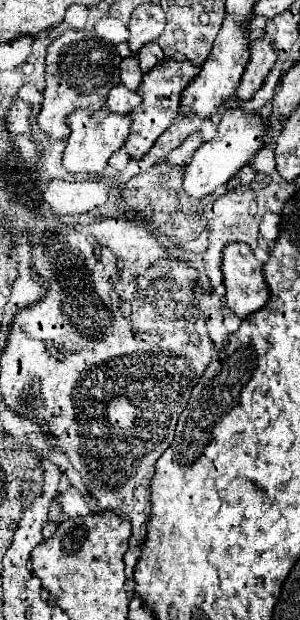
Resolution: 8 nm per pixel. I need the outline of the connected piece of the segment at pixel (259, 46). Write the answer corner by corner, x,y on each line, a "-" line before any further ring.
267,35
257,37
251,43
251,61
245,67
245,73
241,77
241,85
237,87
237,97
247,101
263,85
263,81
275,61
277,61
277,51
273,47
271,37
267,37

